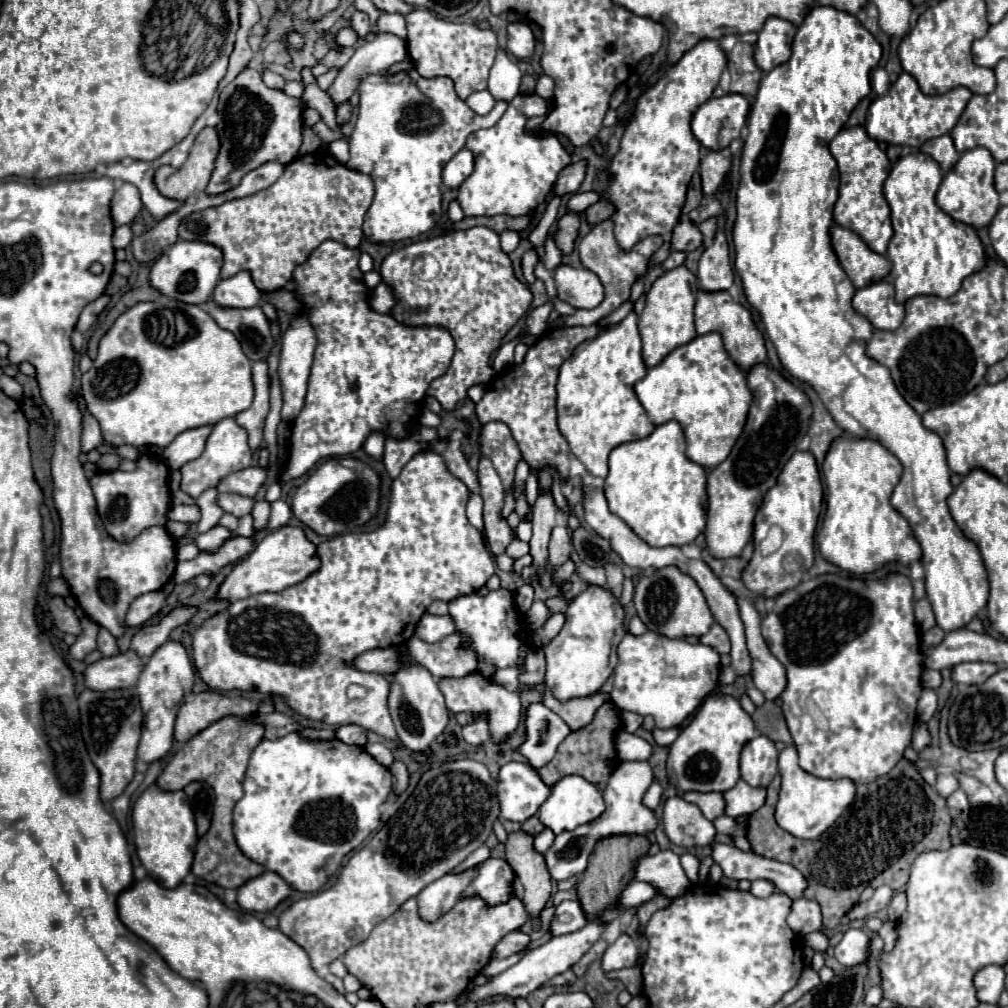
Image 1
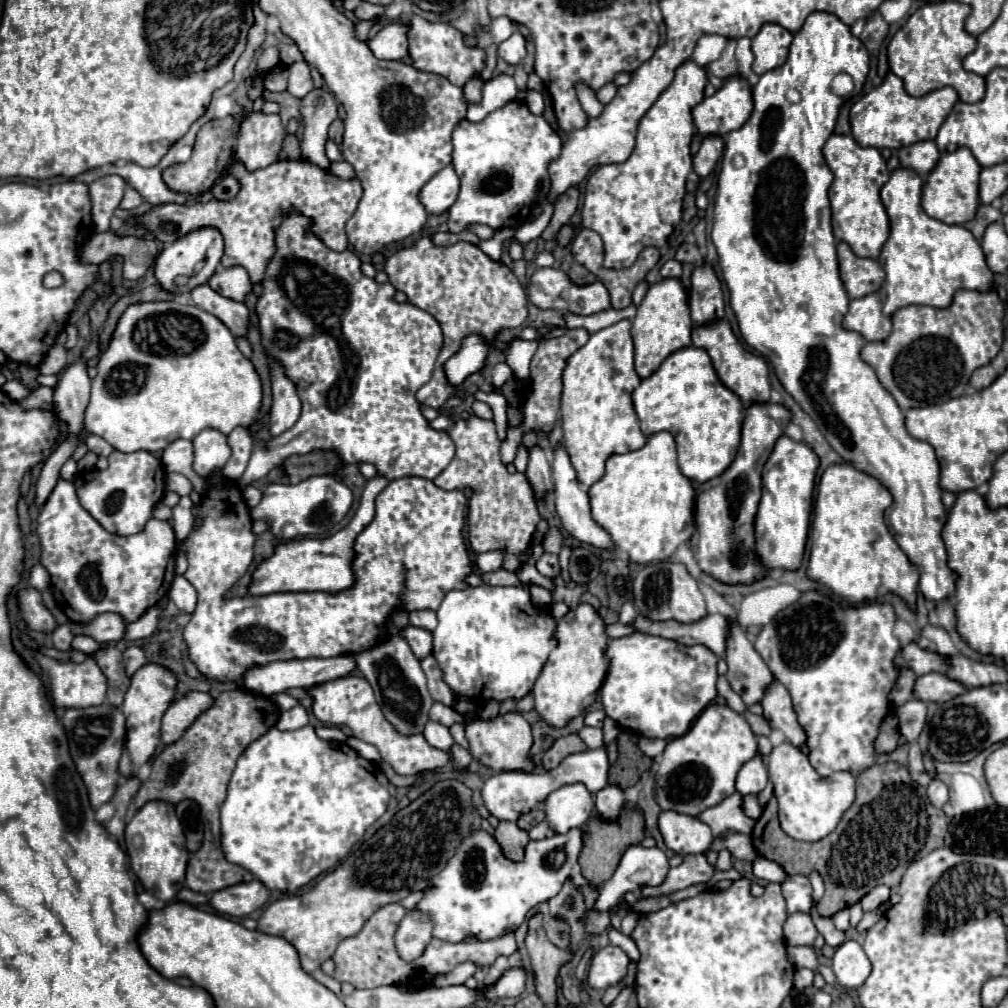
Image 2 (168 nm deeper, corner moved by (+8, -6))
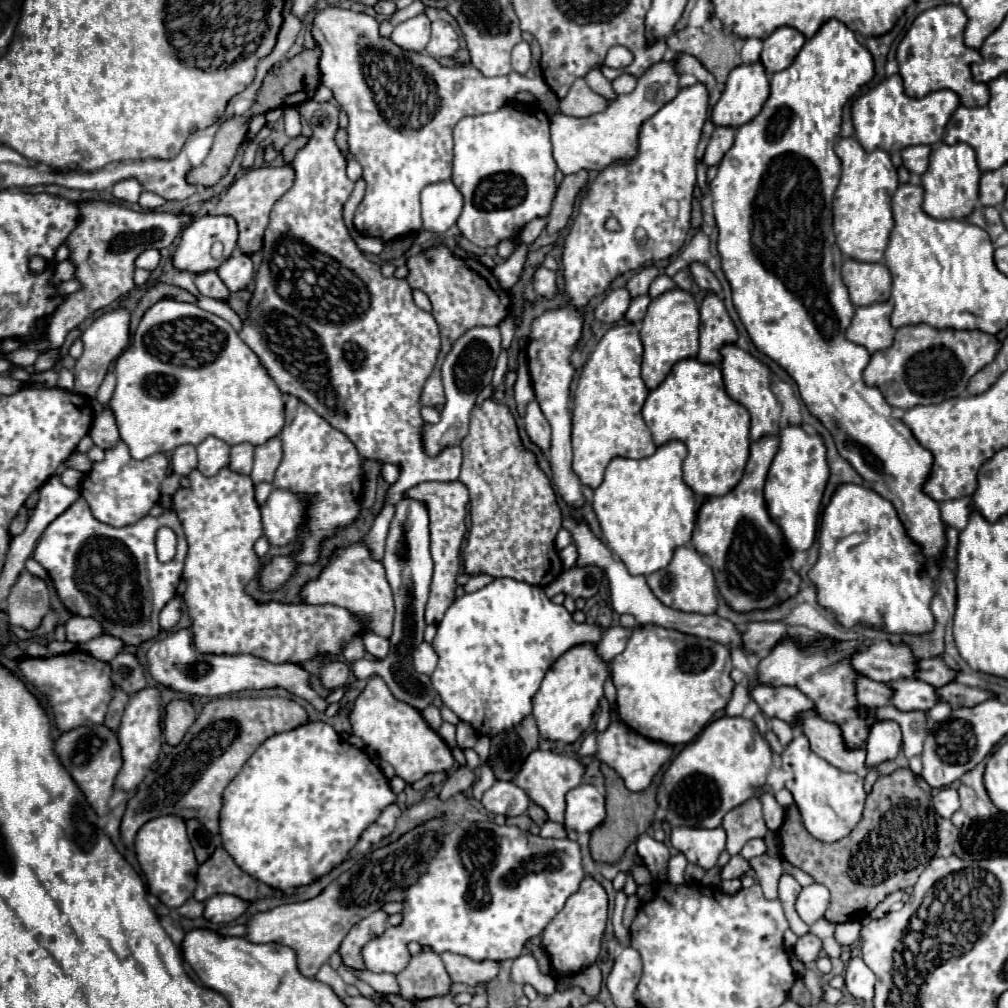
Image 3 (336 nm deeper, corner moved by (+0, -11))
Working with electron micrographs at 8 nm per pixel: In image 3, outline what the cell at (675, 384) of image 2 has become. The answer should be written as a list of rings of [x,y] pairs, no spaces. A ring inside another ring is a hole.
[[[695,358],[681,360],[669,376],[649,392],[643,420],[657,446],[681,440],[689,454],[683,464],[683,480],[697,496],[725,496],[743,476],[749,458],[749,412],[725,392],[721,368]]]

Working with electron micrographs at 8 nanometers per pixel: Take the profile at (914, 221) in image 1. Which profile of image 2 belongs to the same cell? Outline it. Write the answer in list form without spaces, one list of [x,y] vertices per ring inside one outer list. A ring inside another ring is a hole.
[[[899,167],[881,189],[881,201],[891,221],[889,239],[879,255],[879,263],[887,273],[883,283],[887,295],[885,315],[893,315],[897,309],[913,303],[941,309],[951,303],[957,289],[987,291],[993,285],[993,273],[975,237],[965,227],[945,225],[925,215],[921,207],[921,183],[923,179],[915,171]]]

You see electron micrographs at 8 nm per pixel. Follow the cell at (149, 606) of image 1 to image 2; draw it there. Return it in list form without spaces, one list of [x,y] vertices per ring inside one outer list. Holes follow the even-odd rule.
[[[103,613],[97,615],[91,623],[75,623],[73,633],[85,633],[97,639],[97,643],[117,643],[125,639],[127,623],[119,613]]]

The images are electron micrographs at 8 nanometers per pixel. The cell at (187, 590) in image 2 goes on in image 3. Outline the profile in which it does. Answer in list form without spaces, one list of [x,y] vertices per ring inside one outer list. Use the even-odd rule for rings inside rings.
[[[179,630],[163,640],[155,640],[147,650],[147,668],[157,684],[189,696],[219,698],[241,690],[261,688],[311,688],[309,674],[299,664],[271,664],[249,654],[201,654],[191,644],[191,632]]]

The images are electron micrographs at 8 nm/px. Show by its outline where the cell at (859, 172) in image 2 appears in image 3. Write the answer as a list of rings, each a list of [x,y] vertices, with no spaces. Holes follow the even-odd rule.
[[[839,138],[835,144],[835,154],[841,158],[843,172],[841,172],[841,182],[835,192],[835,202],[833,202],[833,230],[837,236],[837,246],[841,252],[857,262],[883,262],[883,254],[889,242],[889,234],[893,228],[893,214],[891,214],[891,196],[897,190],[897,170],[891,164],[891,158],[885,150],[875,150],[875,152],[865,152],[861,144],[855,138]]]

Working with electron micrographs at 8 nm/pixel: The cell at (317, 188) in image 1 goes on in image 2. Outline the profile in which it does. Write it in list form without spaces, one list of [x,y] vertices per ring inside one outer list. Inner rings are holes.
[[[305,159],[277,161],[257,171],[247,171],[241,163],[235,163],[231,175],[241,181],[241,191],[233,201],[213,199],[207,203],[195,203],[193,207],[155,207],[143,219],[145,227],[161,243],[173,243],[179,237],[185,237],[189,231],[197,231],[201,227],[217,227],[225,241],[221,267],[245,267],[251,283],[261,283],[261,279],[265,277],[265,263],[269,263],[269,259],[273,257],[275,231],[291,207],[311,219],[307,231],[317,235],[329,249],[345,251],[349,247],[345,223],[351,219],[363,195],[363,187],[357,179],[341,179],[331,171],[325,171]]]

